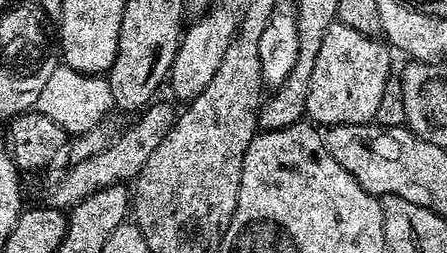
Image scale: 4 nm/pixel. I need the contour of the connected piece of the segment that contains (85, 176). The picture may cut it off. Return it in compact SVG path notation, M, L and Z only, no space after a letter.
M157 100L151 107L145 108L139 114L140 122L125 131L120 141L113 140L107 149L90 155L85 161L75 162L58 181L48 189L47 204L61 211L71 210L82 199L94 195L111 185L131 182L142 171L142 166L149 161L150 155L158 148L158 143L166 139L170 127L174 127L178 109L171 100Z

